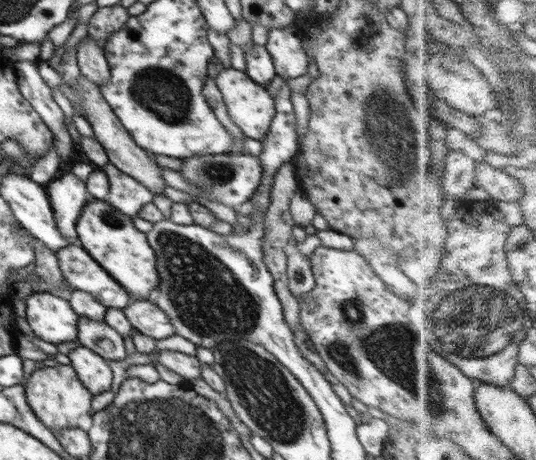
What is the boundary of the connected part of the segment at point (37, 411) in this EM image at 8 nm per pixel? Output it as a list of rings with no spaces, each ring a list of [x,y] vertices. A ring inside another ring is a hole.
[[[52,361],[38,363],[23,387],[30,409],[50,432],[78,428],[80,419],[89,413],[92,407],[92,392],[82,384],[70,364],[63,365]]]

